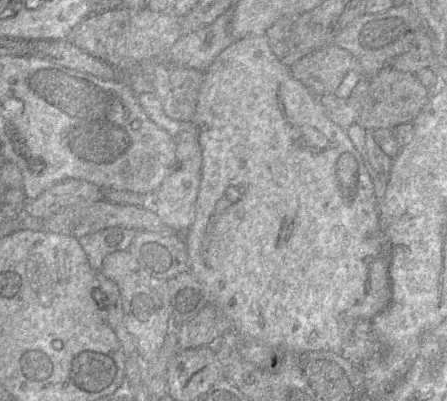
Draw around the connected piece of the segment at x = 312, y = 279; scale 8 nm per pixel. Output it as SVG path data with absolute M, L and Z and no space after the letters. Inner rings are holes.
M246 36L242 39L235 40L226 47L213 61L213 63L204 71L204 79L199 91L196 109L191 120L198 127L198 139L202 151L201 181L195 202L195 214L192 224L184 234L184 241L188 254L188 270L201 284L205 298L208 303L219 307L224 315L231 321L233 331L240 338L240 353L242 357L256 364L261 368L272 368L282 353L288 351L307 352L307 351L331 351L338 355L342 354L345 343L349 340L354 326L360 319L367 319L371 322L372 318L383 312L391 302L391 281L389 276L390 268L390 245L386 240L386 236L382 233L381 223L379 219L379 206L376 204L374 193L374 183L369 174L361 154L355 148L345 129L332 122L326 115L321 103L316 97L298 80L292 77L290 68L281 63L271 50L267 36Z

